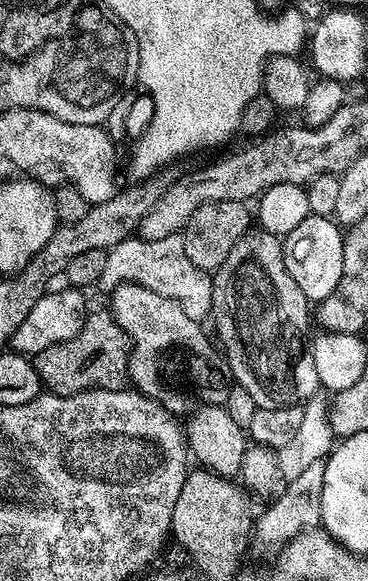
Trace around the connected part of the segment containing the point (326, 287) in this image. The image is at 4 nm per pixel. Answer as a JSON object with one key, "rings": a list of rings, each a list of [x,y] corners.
{"rings":[[[314,213],[308,214],[302,224],[283,235],[286,272],[290,272],[290,280],[302,288],[302,296],[306,296],[309,303],[319,304],[338,288],[338,280],[342,280],[344,236],[345,231],[331,217]]]}

